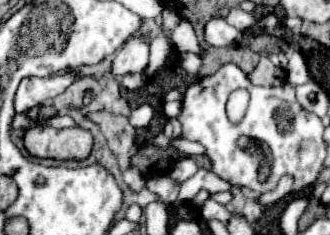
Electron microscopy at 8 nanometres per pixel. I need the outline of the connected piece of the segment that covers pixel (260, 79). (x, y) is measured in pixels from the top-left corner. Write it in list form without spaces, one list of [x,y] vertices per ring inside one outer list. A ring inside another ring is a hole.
[[[267,54],[261,56],[257,68],[249,74],[249,80],[257,86],[281,86],[285,82],[285,72],[269,60]]]

